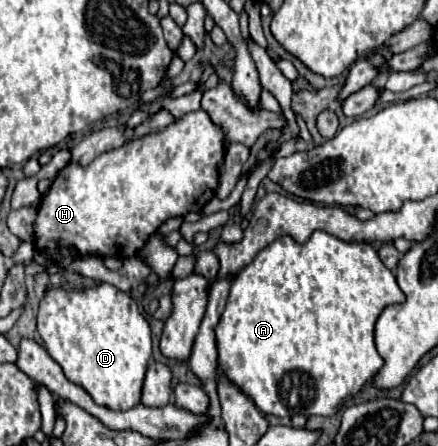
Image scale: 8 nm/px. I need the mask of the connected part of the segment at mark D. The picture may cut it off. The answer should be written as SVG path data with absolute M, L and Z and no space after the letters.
M100 283L82 291L50 287L40 303L38 333L50 357L64 369L64 375L76 385L84 387L96 403L106 403L106 407L116 411L128 411L140 403L146 367L152 357L152 339L148 321L142 317L136 301L128 293L116 289L110 283Z

